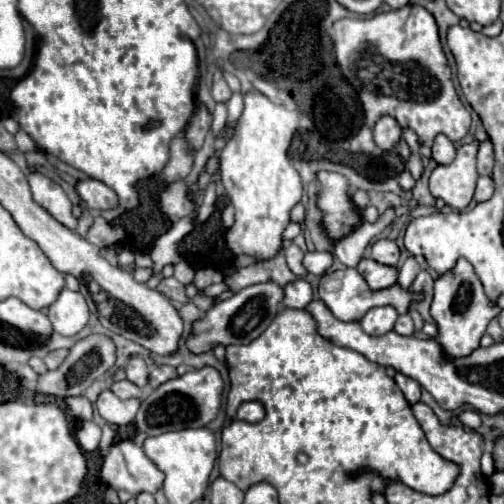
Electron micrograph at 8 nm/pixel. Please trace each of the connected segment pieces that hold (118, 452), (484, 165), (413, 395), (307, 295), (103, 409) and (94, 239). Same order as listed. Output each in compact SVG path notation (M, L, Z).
M118 441L110 447L100 469L102 481L114 489L124 489L132 495L142 491L156 493L162 487L164 473L146 457L142 447L132 441Z
M490 139L478 143L478 171L480 175L492 175L494 167L494 149Z
M398 372L394 376L394 380L411 405L419 402L422 388L416 380Z
M298 277L292 283L286 283L282 289L284 289L284 299L282 299L282 305L284 307L304 309L312 301L312 287L302 277Z
M104 389L98 395L98 401L94 403L94 407L98 409L100 417L108 423L116 423L116 425L128 425L134 421L136 417L136 409L140 407L140 401L132 401L132 399L118 399L110 389Z
M96 217L92 229L88 231L86 239L98 247L110 247L118 241L126 239L126 229L122 225L110 225L104 217Z

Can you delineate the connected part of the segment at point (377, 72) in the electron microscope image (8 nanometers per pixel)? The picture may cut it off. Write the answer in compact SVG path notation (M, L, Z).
M406 5L398 11L378 13L368 19L340 19L332 25L332 41L340 69L358 91L358 97L364 105L366 125L372 127L376 123L376 117L388 113L390 117L396 117L400 127L408 125L410 129L414 129L420 141L428 147L432 145L438 133L444 133L454 143L464 139L470 129L470 113L456 95L452 73L440 45L436 21L424 7Z

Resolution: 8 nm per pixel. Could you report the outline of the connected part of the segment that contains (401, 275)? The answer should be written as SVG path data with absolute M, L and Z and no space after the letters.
M408 257L406 261L404 261L404 265L402 265L402 269L398 271L398 285L402 287L402 289L408 289L412 283L414 283L414 279L416 279L416 275L420 273L420 267L418 267L418 263L416 263L416 259L414 257Z

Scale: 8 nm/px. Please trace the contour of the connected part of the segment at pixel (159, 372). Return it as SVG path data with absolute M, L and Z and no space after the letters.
M158 365L158 367L150 373L148 385L156 389L156 387L160 387L162 383L166 383L166 381L170 381L170 379L174 379L174 377L178 377L178 373L176 373L174 367L170 367L170 365Z

